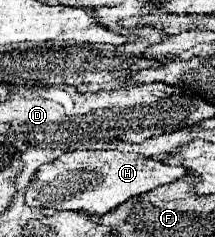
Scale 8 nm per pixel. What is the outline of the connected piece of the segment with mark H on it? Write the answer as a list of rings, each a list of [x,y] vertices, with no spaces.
[[[70,151],[58,157],[56,161],[42,165],[34,179],[54,179],[56,193],[66,193],[66,205],[72,211],[88,211],[104,215],[136,195],[182,179],[186,173],[188,169],[182,169],[180,165],[178,167],[166,165],[140,153]]]

